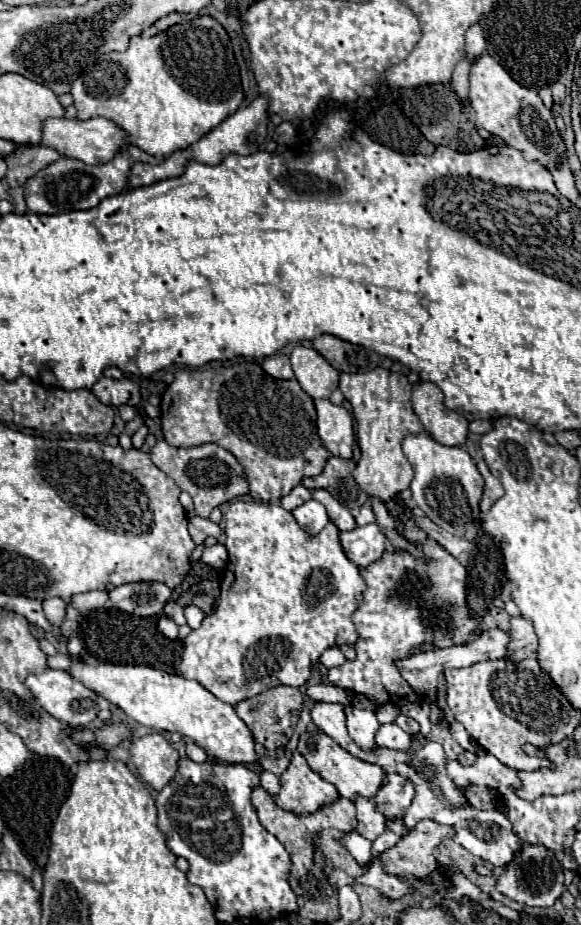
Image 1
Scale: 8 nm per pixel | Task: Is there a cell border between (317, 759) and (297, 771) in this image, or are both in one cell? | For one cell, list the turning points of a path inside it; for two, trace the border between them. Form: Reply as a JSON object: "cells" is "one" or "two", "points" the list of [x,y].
{"cells":"two","points":[[295,753],[302,755],[303,759],[306,759],[308,766],[316,774],[322,776],[330,784],[333,784],[341,797]]}

